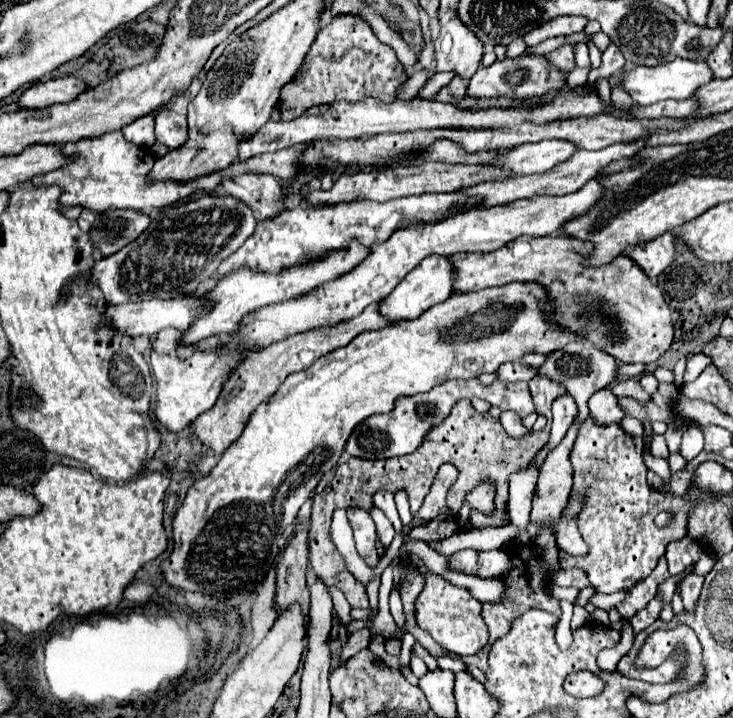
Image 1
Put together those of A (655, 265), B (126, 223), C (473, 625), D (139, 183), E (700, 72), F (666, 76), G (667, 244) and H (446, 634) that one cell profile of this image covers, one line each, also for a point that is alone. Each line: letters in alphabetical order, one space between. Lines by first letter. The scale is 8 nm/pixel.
A G
B
C H
D
E F

